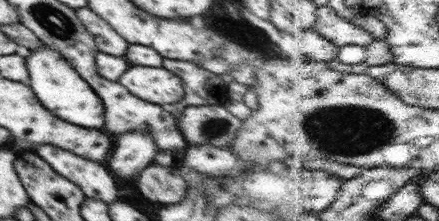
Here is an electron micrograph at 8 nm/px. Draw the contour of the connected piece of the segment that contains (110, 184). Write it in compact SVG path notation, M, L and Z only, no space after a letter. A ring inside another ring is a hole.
M49 144L35 146L31 150L55 172L79 186L86 198L102 200L108 205L118 200L117 184L106 164L75 156L73 152Z

